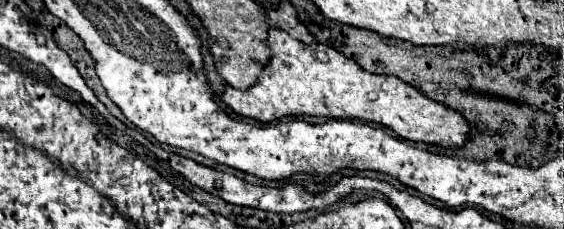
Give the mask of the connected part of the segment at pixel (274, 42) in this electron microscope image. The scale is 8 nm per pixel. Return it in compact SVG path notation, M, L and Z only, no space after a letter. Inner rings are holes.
M282 29L268 31L268 45L270 61L264 65L254 85L248 89L224 85L222 101L240 117L250 117L260 123L270 123L286 115L364 119L388 127L404 139L442 147L460 147L468 139L468 123L460 113L428 99L398 77L368 73L336 49L322 43L306 45Z

